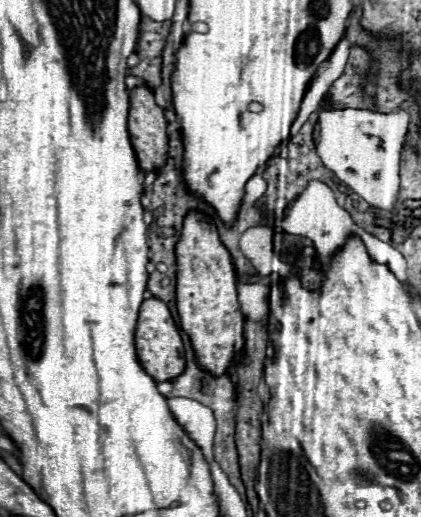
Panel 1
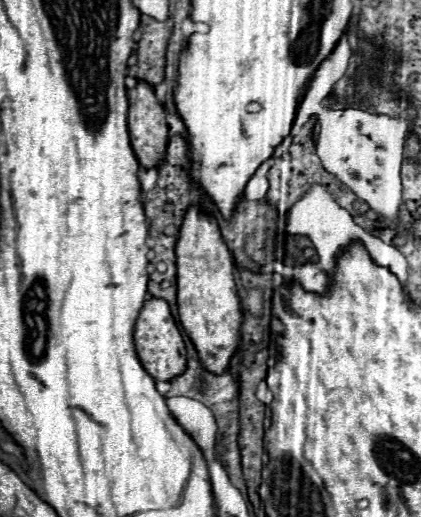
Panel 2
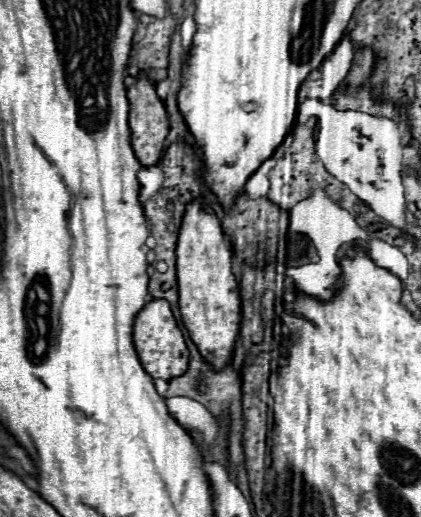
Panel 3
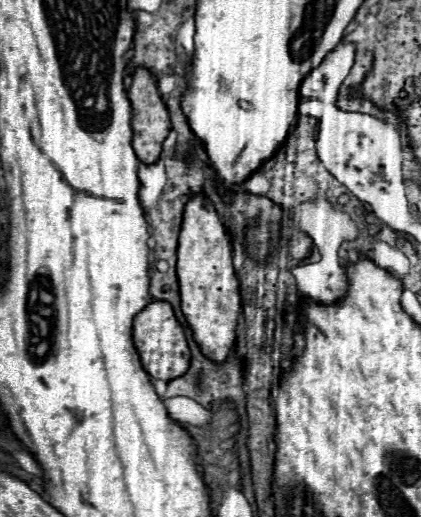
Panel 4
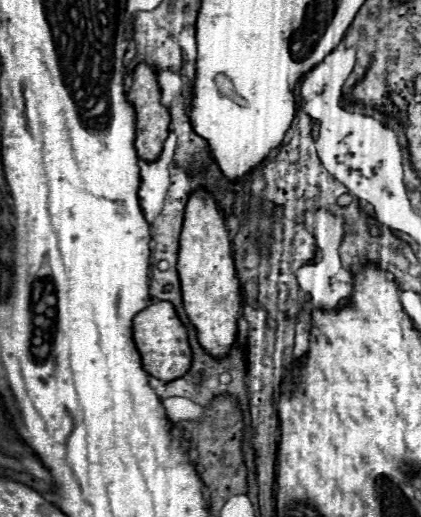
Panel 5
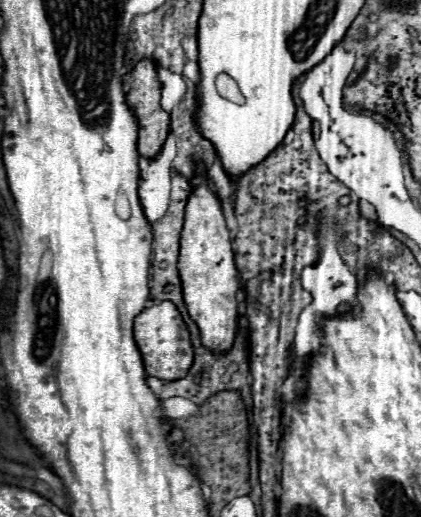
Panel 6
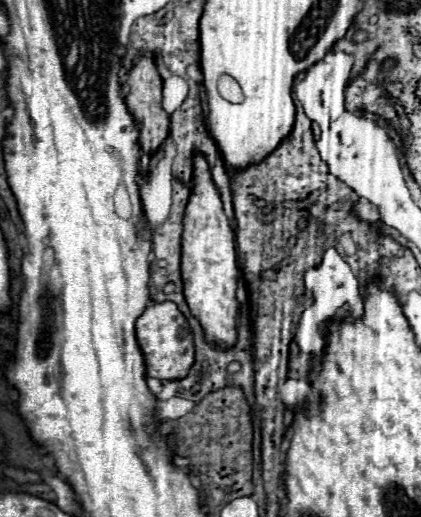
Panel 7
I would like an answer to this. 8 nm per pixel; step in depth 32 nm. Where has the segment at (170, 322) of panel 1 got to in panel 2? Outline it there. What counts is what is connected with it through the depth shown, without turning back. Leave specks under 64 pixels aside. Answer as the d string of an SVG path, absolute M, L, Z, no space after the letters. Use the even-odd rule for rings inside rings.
M152 298L148 300L136 320L134 326L134 342L138 358L144 366L144 370L156 378L156 380L170 380L174 376L180 376L186 370L186 346L182 340L182 334L174 322L174 316L170 314L168 302Z

